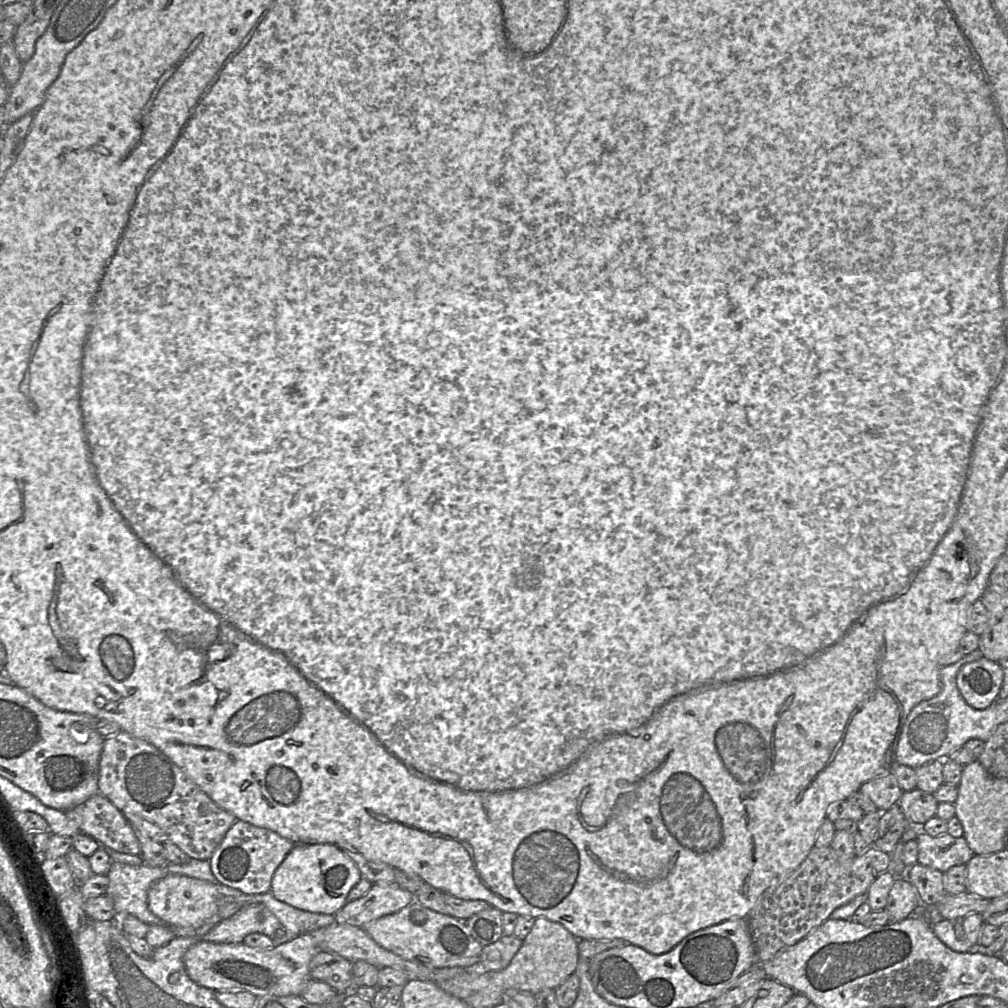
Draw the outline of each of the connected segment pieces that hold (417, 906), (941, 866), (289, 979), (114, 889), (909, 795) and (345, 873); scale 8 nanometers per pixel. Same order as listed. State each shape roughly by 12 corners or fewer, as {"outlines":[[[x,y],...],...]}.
{"outlines":[[[414,900],[361,928],[379,946],[435,968],[478,965],[465,921]],[[921,833],[918,863],[944,873],[975,855],[966,839]],[[309,933],[270,949],[200,941],[195,983],[257,997],[299,996],[321,950]],[[112,862],[105,895],[116,915],[148,925],[167,924],[152,914],[150,887],[168,868]],[[918,788],[898,803],[906,818],[924,825],[935,817],[934,794]],[[296,844],[270,892],[335,915],[361,879],[333,844]]]}

